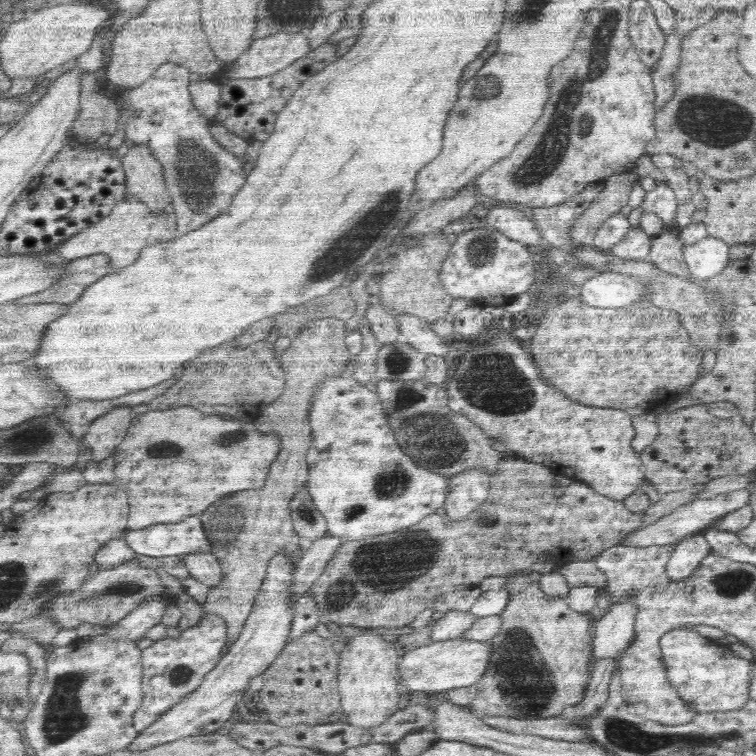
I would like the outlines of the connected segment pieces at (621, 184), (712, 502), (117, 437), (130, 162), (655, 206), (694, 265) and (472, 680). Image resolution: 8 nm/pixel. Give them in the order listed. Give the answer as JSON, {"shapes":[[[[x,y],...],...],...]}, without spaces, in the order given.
{"shapes":[[[[635,171],[609,176],[603,181],[603,191],[577,216],[569,235],[575,246],[593,246],[593,238],[600,225],[610,215],[620,212],[629,201],[629,192],[640,177]]],[[[746,488],[723,493],[710,499],[694,500],[694,502],[684,504],[684,506],[676,508],[674,512],[662,516],[662,518],[654,522],[654,524],[646,526],[646,528],[642,528],[642,530],[638,528],[636,531],[629,533],[626,538],[621,541],[622,545],[630,547],[650,547],[653,545],[672,545],[673,542],[679,543],[685,537],[699,534],[700,530],[706,530],[721,517],[747,506],[750,500],[751,491]]],[[[117,406],[90,424],[82,443],[92,453],[93,461],[100,462],[113,454],[124,440],[133,417],[131,406]]],[[[131,145],[122,161],[126,198],[143,202],[152,214],[166,212],[170,201],[163,166],[148,145]]],[[[666,182],[658,183],[652,190],[646,191],[641,207],[644,212],[652,212],[660,217],[664,230],[678,229],[676,195]]],[[[710,236],[696,244],[684,245],[682,252],[693,282],[714,277],[722,272],[729,262],[729,245]]],[[[461,638],[434,641],[414,650],[405,650],[398,664],[398,680],[402,680],[408,690],[437,694],[453,688],[476,684],[488,668],[492,656],[492,645],[488,641],[476,642]]]]}

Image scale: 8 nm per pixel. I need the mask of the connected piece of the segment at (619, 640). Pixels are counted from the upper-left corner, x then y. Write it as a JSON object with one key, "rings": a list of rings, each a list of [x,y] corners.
{"rings":[[[634,599],[616,601],[600,620],[594,621],[592,665],[604,657],[620,657],[634,641],[635,616],[638,605]]]}

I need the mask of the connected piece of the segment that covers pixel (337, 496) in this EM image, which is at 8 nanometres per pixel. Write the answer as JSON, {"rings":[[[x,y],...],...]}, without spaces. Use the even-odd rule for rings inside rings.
{"rings":[[[340,376],[326,380],[310,404],[308,420],[313,439],[306,455],[310,466],[306,488],[316,509],[327,521],[328,535],[345,540],[366,539],[414,527],[426,516],[440,512],[449,494],[449,478],[420,468],[403,453],[393,430],[386,424],[377,394],[356,384],[352,378]]]}

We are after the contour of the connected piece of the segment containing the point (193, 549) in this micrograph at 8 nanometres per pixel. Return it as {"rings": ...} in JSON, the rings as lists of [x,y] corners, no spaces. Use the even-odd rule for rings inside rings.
{"rings":[[[188,516],[174,524],[156,524],[138,531],[128,529],[124,537],[134,553],[150,557],[212,553],[198,516]]]}

